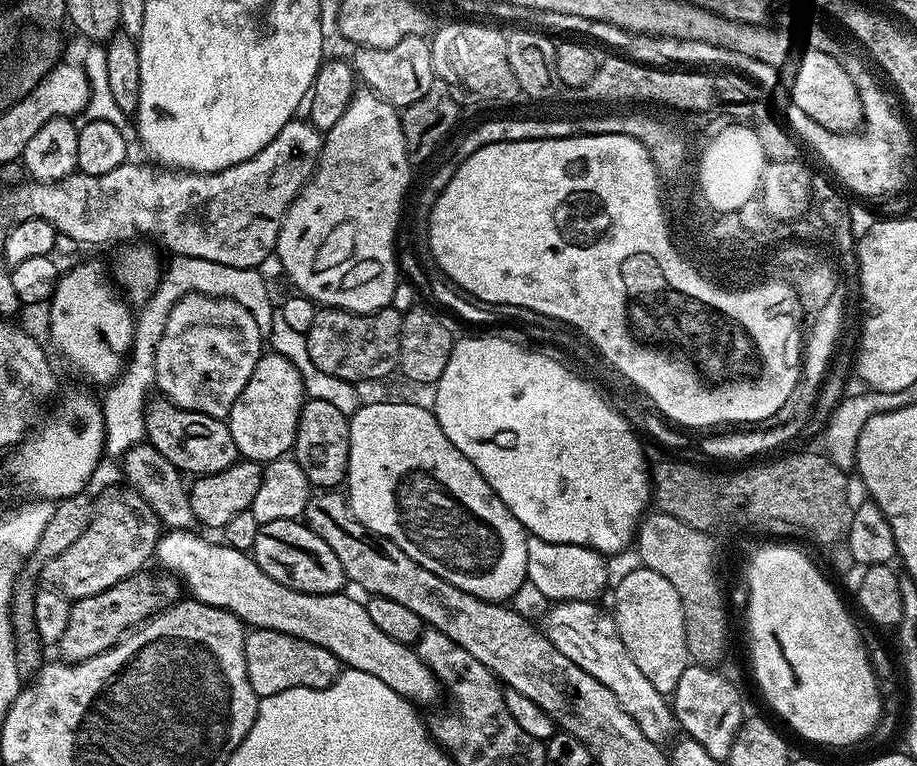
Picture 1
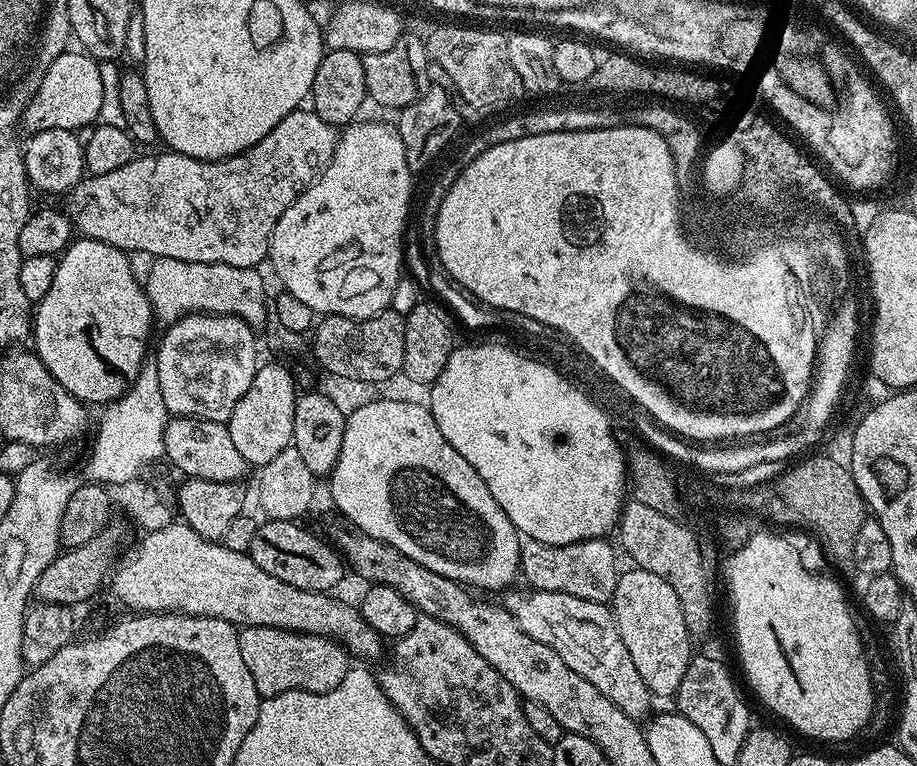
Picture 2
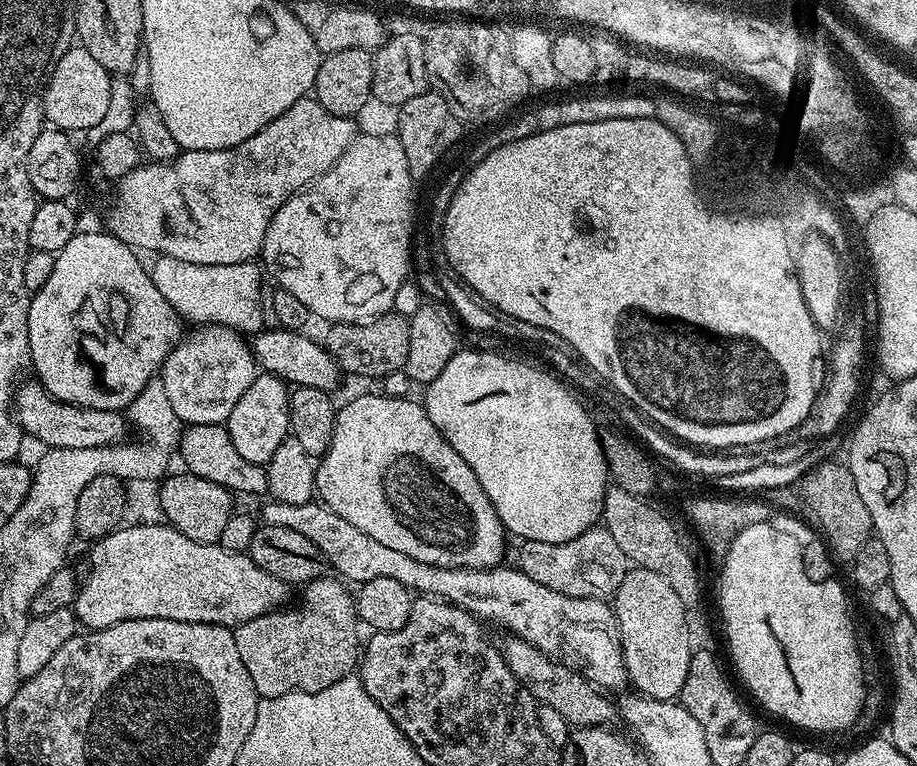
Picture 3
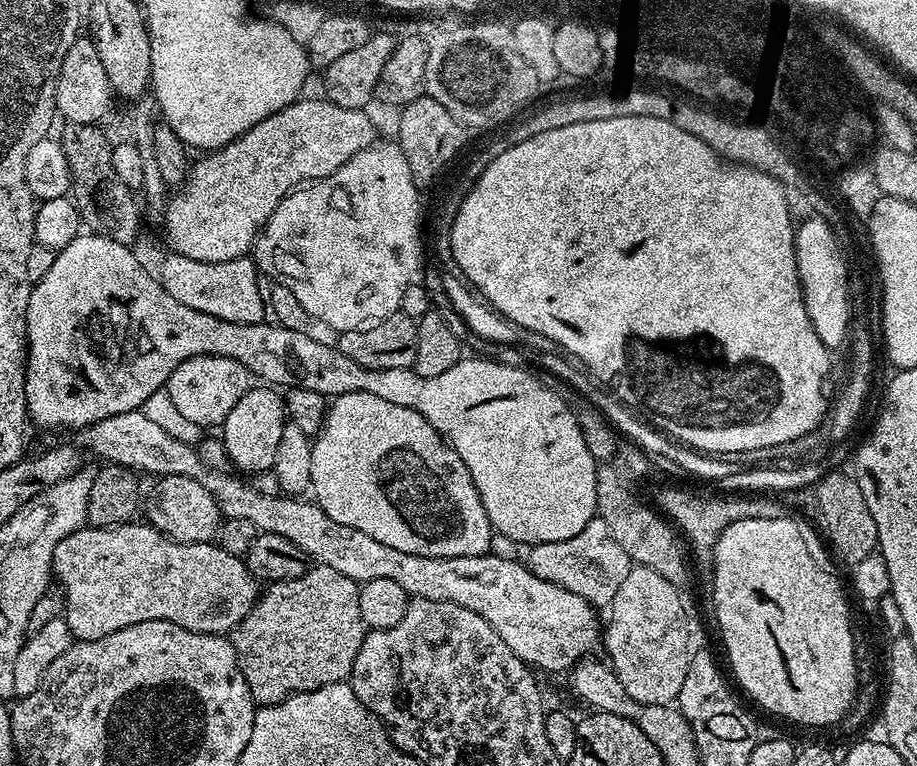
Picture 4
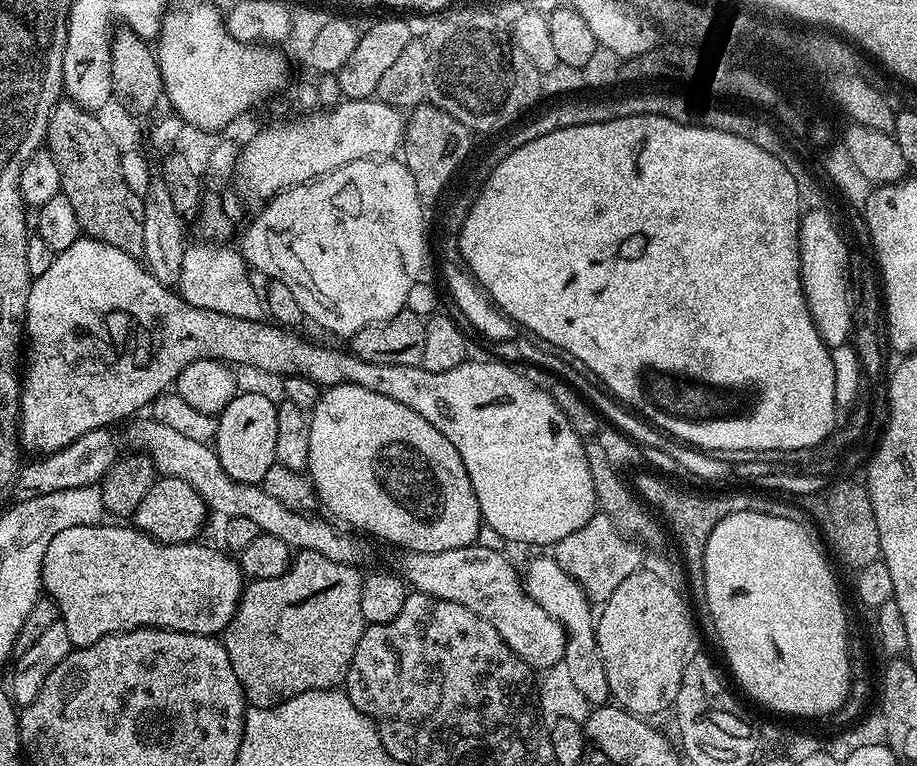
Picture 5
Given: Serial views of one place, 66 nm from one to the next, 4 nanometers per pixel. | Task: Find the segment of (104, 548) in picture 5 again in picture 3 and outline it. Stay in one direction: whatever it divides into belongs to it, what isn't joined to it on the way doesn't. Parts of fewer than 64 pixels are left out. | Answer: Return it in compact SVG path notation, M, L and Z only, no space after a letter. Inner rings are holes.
M164 522L154 525L121 526L115 532L111 532L109 536L103 536L102 539L95 541L89 548L92 549L88 552L88 569L85 570L84 576L82 572L82 575L79 577L76 590L76 603L74 605L77 621L88 630L109 628L118 622L141 620L142 618L166 618L174 622L194 622L195 624L221 624L224 628L235 629L237 624L245 624L262 614L275 612L287 605L284 603L288 600L289 585L284 584L281 580L274 578L270 574L266 574L266 570L262 570L257 566L247 554L231 552L230 550L221 548L219 543L199 544L190 538L186 538L186 534L182 534L177 528L173 528Z

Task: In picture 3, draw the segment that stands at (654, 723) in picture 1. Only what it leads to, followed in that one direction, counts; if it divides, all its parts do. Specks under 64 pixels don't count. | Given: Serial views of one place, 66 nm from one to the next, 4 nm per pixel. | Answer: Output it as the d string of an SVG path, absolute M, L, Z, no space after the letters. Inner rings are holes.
M277 500L268 502L264 508L263 523L270 526L286 526L305 538L310 538L314 546L323 554L325 561L330 565L337 577L345 581L356 580L357 585L370 582L370 578L394 578L402 582L402 586L412 589L413 593L431 596L446 600L457 608L467 608L473 616L481 621L493 620L501 624L513 636L530 642L538 650L546 653L551 660L557 660L568 668L591 680L599 689L629 687L628 671L620 645L620 627L616 621L616 614L611 603L590 598L570 598L566 594L558 594L554 590L546 590L546 586L538 586L534 578L530 578L525 572L521 572L516 566L497 566L494 568L439 568L430 566L426 562L418 562L399 550L390 550L390 546L382 546L382 542L374 542L370 534L362 534L358 526L346 522L334 510L324 507L323 503L311 504L283 504Z

